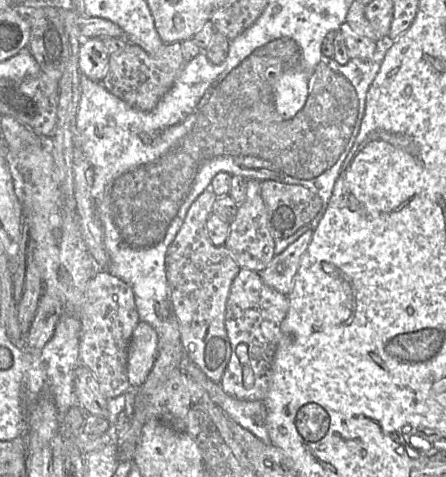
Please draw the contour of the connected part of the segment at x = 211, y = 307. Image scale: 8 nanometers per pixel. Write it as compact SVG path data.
M208 187L189 207L179 232L168 248L166 276L185 355L211 381L219 383L232 353L225 327L226 303L232 282L241 267L225 246L214 246L208 238L207 219L214 213L217 197Z

